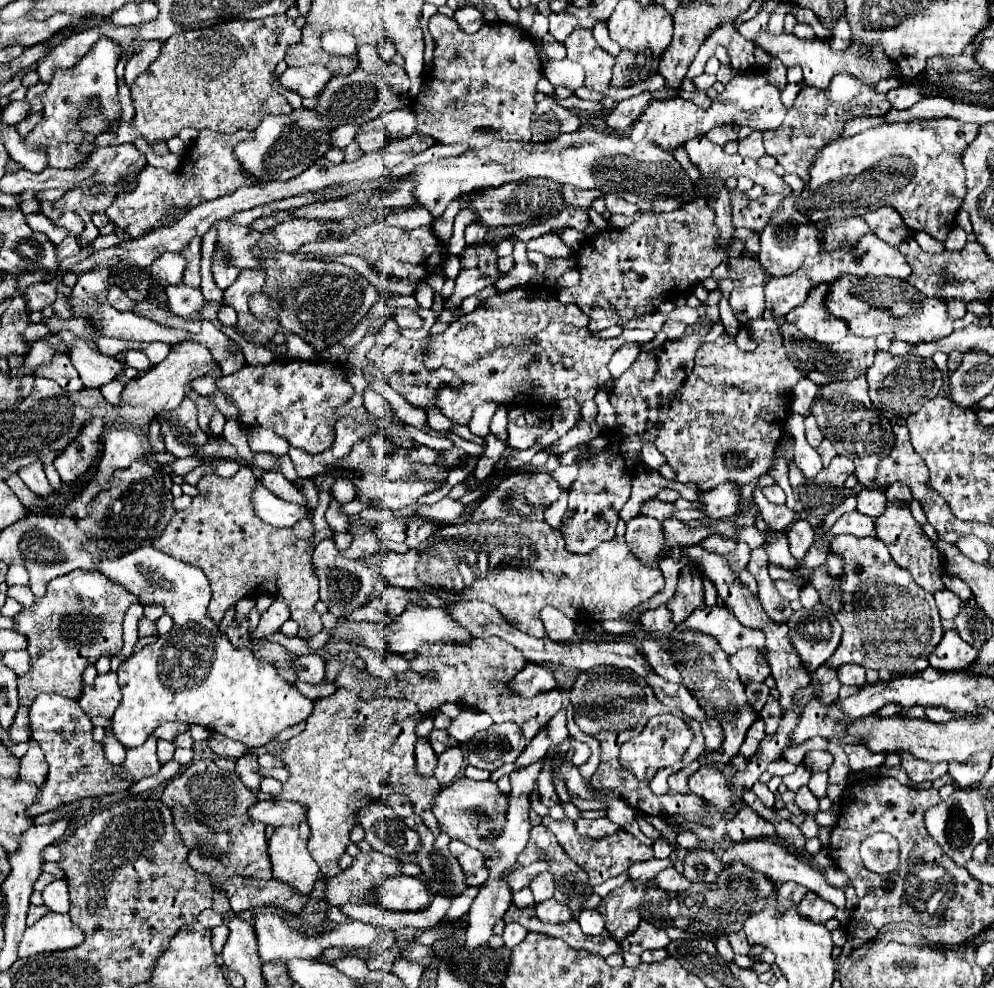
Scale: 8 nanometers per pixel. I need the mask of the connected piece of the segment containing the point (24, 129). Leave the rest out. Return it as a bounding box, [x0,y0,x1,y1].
[16,113,40,138]

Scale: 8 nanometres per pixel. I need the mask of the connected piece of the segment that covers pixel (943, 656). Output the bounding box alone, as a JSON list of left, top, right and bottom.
[928,630,978,670]

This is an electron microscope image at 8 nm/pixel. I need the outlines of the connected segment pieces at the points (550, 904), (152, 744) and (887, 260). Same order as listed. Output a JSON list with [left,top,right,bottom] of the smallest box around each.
[[536,898,572,924],[122,736,160,782],[762,234,912,320]]

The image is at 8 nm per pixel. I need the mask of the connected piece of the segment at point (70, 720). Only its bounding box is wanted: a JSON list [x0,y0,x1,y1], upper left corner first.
[28,694,132,816]

